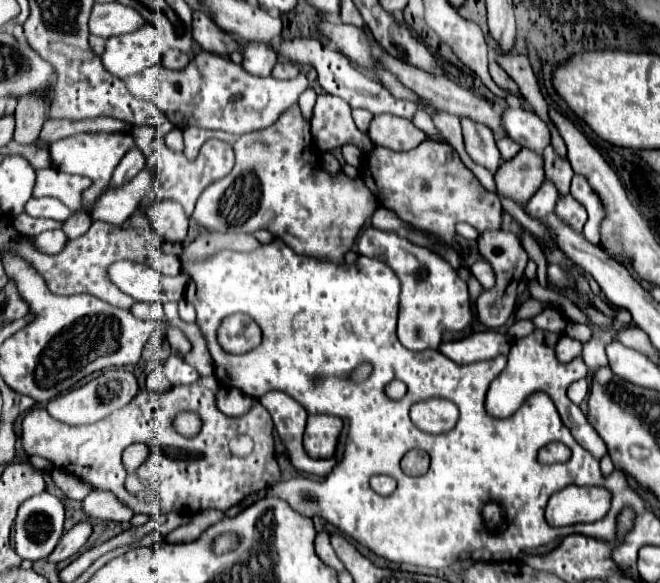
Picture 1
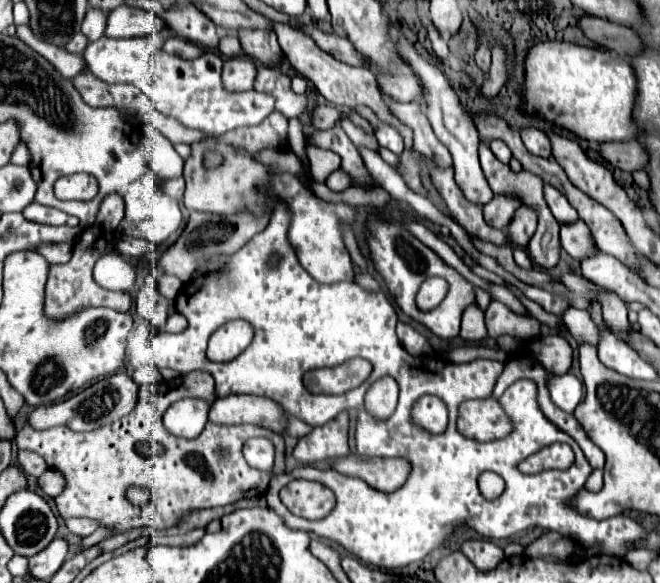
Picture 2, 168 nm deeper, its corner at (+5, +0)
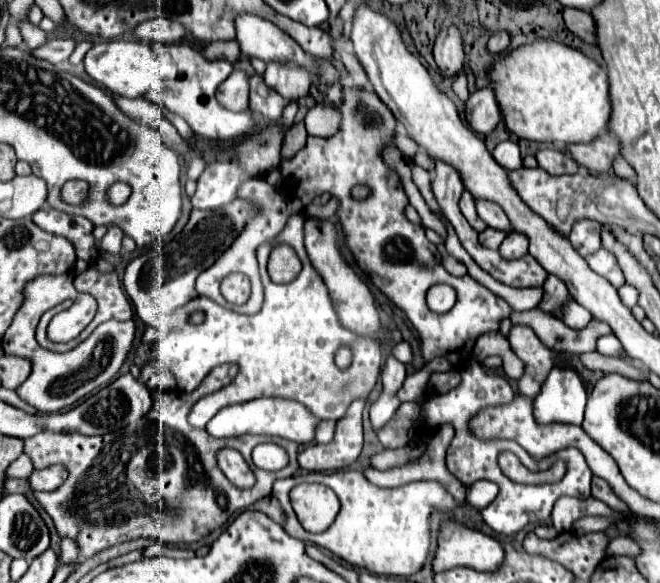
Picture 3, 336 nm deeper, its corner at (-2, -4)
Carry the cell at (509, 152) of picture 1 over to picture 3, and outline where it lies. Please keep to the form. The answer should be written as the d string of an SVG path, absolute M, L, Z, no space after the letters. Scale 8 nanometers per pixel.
M501 142L493 150L493 158L505 168L505 170L517 170L521 168L521 156L519 146L515 142Z

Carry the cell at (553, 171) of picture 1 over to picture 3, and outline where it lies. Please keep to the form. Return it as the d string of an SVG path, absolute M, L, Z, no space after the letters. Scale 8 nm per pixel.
M593 220L577 222L569 234L569 242L583 258L589 256L589 252L597 252L597 248L601 248L601 224Z

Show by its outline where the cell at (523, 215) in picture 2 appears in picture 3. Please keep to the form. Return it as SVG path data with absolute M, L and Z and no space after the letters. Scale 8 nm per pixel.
M513 232L513 234L509 234L509 238L505 238L505 240L501 242L499 254L501 254L501 258L505 258L505 260L521 258L521 256L527 254L527 246L529 246L527 238L525 238L523 234Z

